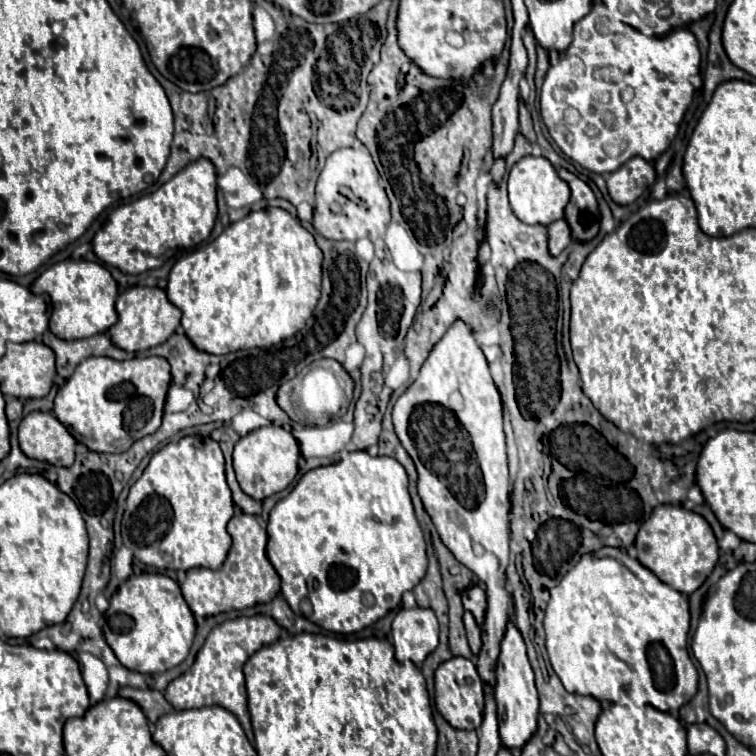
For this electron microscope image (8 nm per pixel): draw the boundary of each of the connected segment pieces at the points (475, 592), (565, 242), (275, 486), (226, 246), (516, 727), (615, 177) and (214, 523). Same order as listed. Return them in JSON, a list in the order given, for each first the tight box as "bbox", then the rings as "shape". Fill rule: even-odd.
[{"bbox":[463,586,487,626],"shape":[[[479,586],[467,588],[463,592],[463,606],[465,606],[465,610],[473,612],[475,622],[481,626],[483,624],[483,616],[487,612],[487,594],[485,594],[485,590],[479,588]]]},{"bbox":[547,220,571,256],"shape":[[[557,220],[557,222],[549,224],[547,234],[549,234],[549,254],[551,256],[559,256],[563,252],[563,248],[567,248],[571,242],[571,232],[569,232],[569,226],[565,220]]]},{"bbox":[233,424,301,500],"shape":[[[269,424],[245,434],[243,438],[239,438],[233,452],[233,466],[241,490],[255,500],[263,500],[275,492],[285,490],[297,476],[299,456],[301,456],[299,442],[291,432],[287,432],[281,426]]]},{"bbox":[167,208,323,354],"shape":[[[263,208],[263,210],[255,210],[249,212],[243,220],[237,220],[233,224],[229,224],[221,236],[217,236],[213,242],[207,242],[199,248],[195,248],[193,252],[181,256],[175,266],[169,272],[169,284],[167,284],[167,296],[169,300],[183,312],[181,318],[181,326],[185,328],[185,334],[189,336],[189,340],[195,344],[195,348],[209,352],[209,354],[229,354],[241,348],[269,348],[273,344],[279,344],[287,338],[291,338],[297,330],[301,330],[307,322],[307,318],[313,314],[315,304],[319,300],[319,290],[321,290],[321,260],[323,260],[323,252],[321,248],[315,244],[315,238],[311,232],[307,232],[299,218],[291,216],[287,210],[283,208]]]},{"bbox":[495,622,539,752],"shape":[[[513,622],[507,624],[507,632],[501,642],[501,654],[497,660],[495,676],[497,676],[495,700],[497,700],[497,720],[499,720],[501,744],[511,752],[521,752],[523,746],[537,732],[539,698],[537,698],[535,680],[533,680],[533,670],[531,670],[531,664],[529,664],[527,652],[525,652],[525,642]]]},{"bbox":[607,156,657,206],"shape":[[[635,156],[607,178],[607,190],[613,202],[625,206],[635,202],[651,184],[655,184],[657,172],[651,162]]]},{"bbox":[121,436,235,570],"shape":[[[185,436],[179,442],[169,442],[155,452],[141,478],[131,486],[121,526],[123,544],[135,554],[137,560],[155,568],[189,570],[203,566],[217,570],[231,548],[231,536],[225,526],[233,512],[235,504],[225,480],[225,462],[219,442],[209,436]]]}]

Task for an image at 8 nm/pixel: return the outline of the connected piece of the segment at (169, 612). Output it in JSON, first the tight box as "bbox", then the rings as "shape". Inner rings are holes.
{"bbox":[103,572,195,674],"shape":[[[157,572],[131,576],[117,588],[117,592],[111,596],[109,610],[105,612],[105,626],[107,626],[103,630],[105,640],[111,646],[111,650],[115,652],[115,656],[119,658],[119,662],[125,668],[141,672],[141,674],[165,672],[165,670],[181,664],[187,658],[189,648],[193,644],[193,636],[195,636],[195,618],[193,618],[191,608],[183,600],[179,584],[173,578],[157,574]]]}

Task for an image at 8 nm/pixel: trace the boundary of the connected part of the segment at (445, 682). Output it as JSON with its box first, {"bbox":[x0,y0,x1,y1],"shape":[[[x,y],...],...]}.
{"bbox":[435,658,485,730],"shape":[[[451,658],[443,662],[435,670],[435,706],[439,714],[459,730],[477,730],[483,722],[483,708],[485,708],[485,696],[483,696],[483,682],[479,678],[479,672],[473,664],[473,660],[467,658]]]}

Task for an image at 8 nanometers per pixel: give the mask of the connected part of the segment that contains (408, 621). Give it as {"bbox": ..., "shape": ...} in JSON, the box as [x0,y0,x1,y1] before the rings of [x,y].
{"bbox":[391,608,439,666],"shape":[[[401,608],[393,620],[391,642],[399,662],[411,660],[421,666],[439,644],[439,622],[431,608]]]}

